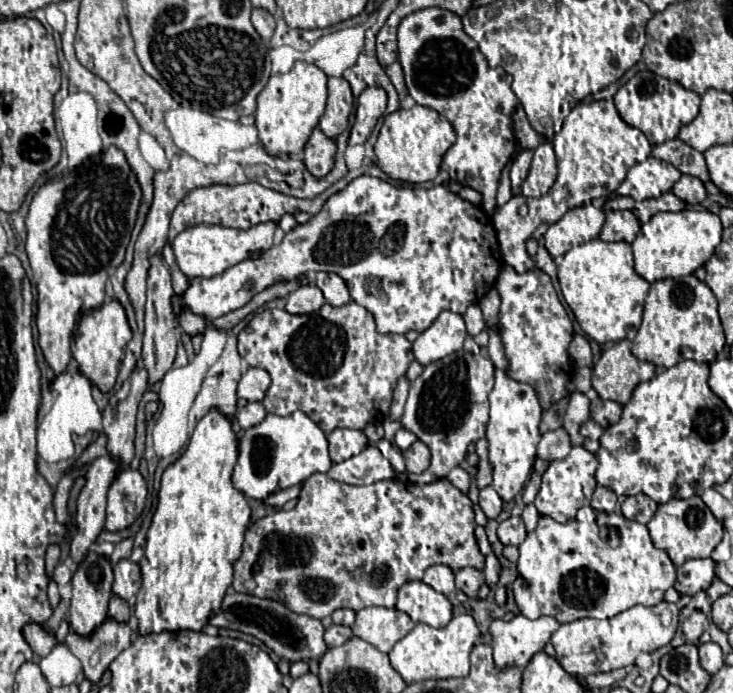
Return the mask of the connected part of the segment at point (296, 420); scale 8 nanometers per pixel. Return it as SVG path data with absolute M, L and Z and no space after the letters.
M300 410L290 416L268 414L264 422L246 430L240 438L240 456L232 474L232 484L248 498L266 500L270 494L304 482L316 472L328 472L332 460L328 456L326 434Z

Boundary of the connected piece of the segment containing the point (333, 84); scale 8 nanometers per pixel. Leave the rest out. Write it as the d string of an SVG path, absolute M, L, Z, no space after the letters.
M330 78L328 80L328 104L326 112L320 118L320 130L328 138L336 138L348 126L348 116L352 112L352 90L344 78Z

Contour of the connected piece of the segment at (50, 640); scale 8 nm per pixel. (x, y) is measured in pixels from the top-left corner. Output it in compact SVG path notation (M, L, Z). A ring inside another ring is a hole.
M28 622L22 630L24 634L24 640L30 644L30 648L34 650L34 654L38 658L44 658L50 654L50 650L54 646L58 646L58 638L56 634L52 634L46 626L40 626L36 622Z

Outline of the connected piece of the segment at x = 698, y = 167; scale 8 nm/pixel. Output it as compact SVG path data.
M678 138L654 146L652 156L674 164L682 174L690 174L690 176L700 178L702 182L710 182L704 156L698 150L694 150L692 146L678 140Z

